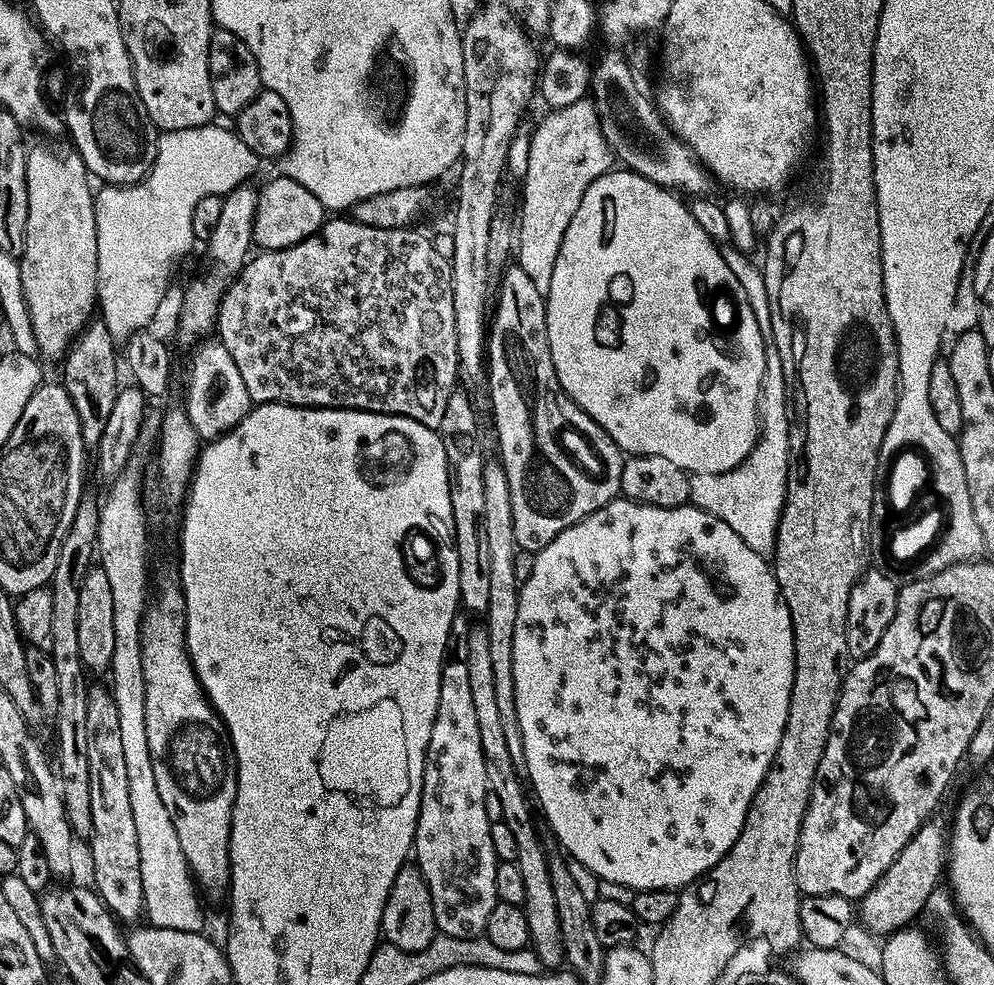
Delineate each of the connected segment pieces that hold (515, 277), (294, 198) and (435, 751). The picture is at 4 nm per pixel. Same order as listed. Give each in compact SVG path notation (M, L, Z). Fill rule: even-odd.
M519 266L509 267L505 272L503 280L499 281L500 301L495 301L494 315L490 320L490 337L486 343L488 348L488 377L489 387L492 388L492 408L496 414L496 432L500 435L500 457L499 463L506 470L506 478L510 478L510 502L514 502L514 538L516 539L516 547L522 552L535 552L539 554L542 550L546 550L546 546L550 546L550 542L554 542L554 538L558 538L558 534L562 534L566 530L570 530L574 526L578 526L578 522L582 522L587 516L593 514L600 508L604 508L608 504L614 503L621 495L620 487L622 486L622 470L624 469L624 461L626 458L618 458L618 454L614 450L606 450L606 458L600 456L594 446L594 442L590 440L590 436L582 436L576 430L572 432L570 428L552 424L552 416L556 414L554 408L554 386L552 382L558 380L558 370L554 370L554 358L550 350L550 338L548 337L548 302L545 293L538 290L538 286L534 286L534 282L530 282L530 274L526 274L526 270L522 270ZM534 382L542 382L542 386L534 388Z
M277 176L277 180L272 180L265 188L259 189L260 205L256 215L254 238L257 249L265 248L268 252L282 254L302 242L319 237L326 223L326 210L310 190L306 190L288 176Z
M461 634L448 641L451 657L442 670L442 694L438 698L438 718L428 747L428 761L424 771L424 793L416 831L414 860L430 886L434 898L436 926L441 936L459 940L478 940L488 931L490 914L500 903L498 870L502 861L496 857L491 838L493 823L486 814L488 791L488 763L482 754L482 734L478 731L478 714L474 707L474 694L468 665L468 638Z

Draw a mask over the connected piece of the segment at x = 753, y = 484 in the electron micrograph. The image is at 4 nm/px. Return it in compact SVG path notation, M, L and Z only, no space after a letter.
M731 246L725 247L723 254L726 266L734 270L734 278L738 278L742 290L746 290L746 298L750 298L754 318L758 318L758 330L764 332L766 378L760 395L760 440L750 458L742 462L742 466L717 476L692 476L691 503L706 514L726 522L726 526L730 526L730 530L734 530L734 534L738 534L738 538L742 538L742 542L746 542L746 546L754 550L754 554L771 561L776 555L780 519L788 497L788 478L792 474L794 459L794 416L790 411L790 389L786 374L782 370L782 354L774 338L774 318L770 318L770 294L766 294L761 265L755 264L751 255L739 252Z

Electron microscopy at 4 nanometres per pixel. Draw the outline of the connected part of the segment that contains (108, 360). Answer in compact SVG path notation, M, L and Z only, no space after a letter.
M93 322L80 333L62 364L64 367L62 383L68 389L74 408L78 410L84 445L90 450L96 450L102 442L110 414L114 413L114 406L122 389L116 348L118 348L117 341L112 339L107 326L102 322Z

